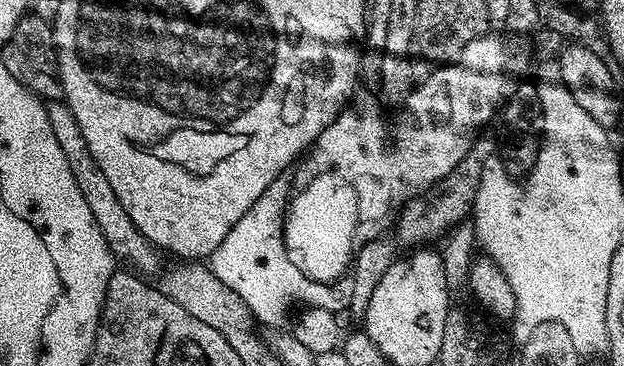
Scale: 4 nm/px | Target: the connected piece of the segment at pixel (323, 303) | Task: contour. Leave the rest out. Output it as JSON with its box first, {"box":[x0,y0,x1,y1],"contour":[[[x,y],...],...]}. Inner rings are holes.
{"box":[212,173,352,328],"contour":[[[289,173],[276,176],[276,180],[264,188],[264,196],[260,196],[260,200],[256,200],[240,220],[236,220],[236,228],[224,236],[220,248],[216,248],[212,255],[216,278],[228,284],[228,288],[248,304],[250,313],[261,325],[263,322],[266,326],[274,326],[272,328],[287,325],[286,313],[293,302],[306,302],[302,304],[340,314],[349,309],[352,298],[351,277],[343,276],[332,283],[313,281],[292,264],[284,237],[286,208],[292,197],[290,177]]]}

